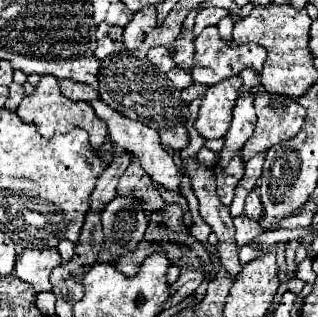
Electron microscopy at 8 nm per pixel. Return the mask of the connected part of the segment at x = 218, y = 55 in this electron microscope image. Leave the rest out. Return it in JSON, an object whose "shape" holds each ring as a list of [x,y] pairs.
{"shape":[[[217,26],[206,27],[202,33],[194,40],[195,45],[195,67],[192,70],[192,77],[195,83],[203,83],[207,87],[215,85],[215,83],[221,83],[229,77],[235,77],[239,75],[243,69],[255,69],[255,71],[261,71],[265,59],[267,59],[267,51],[259,45],[227,45],[219,39],[219,33],[217,33]]]}

